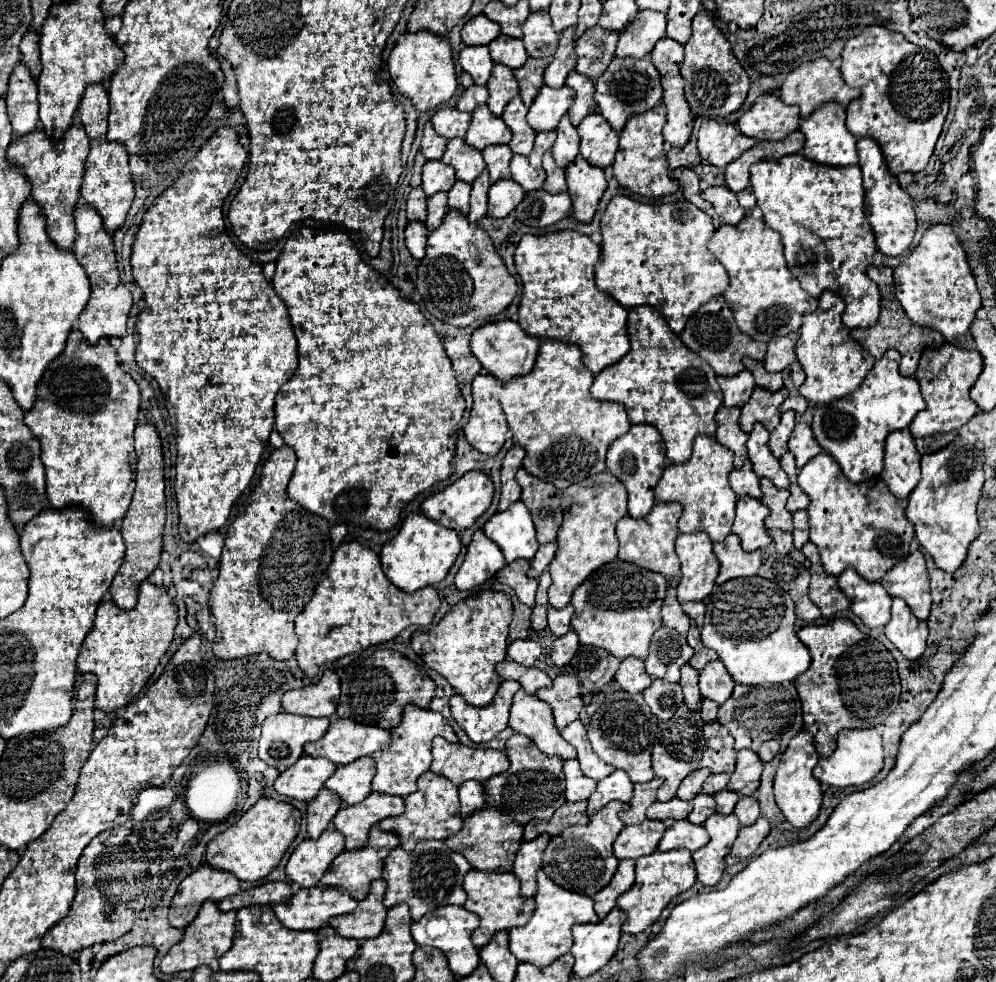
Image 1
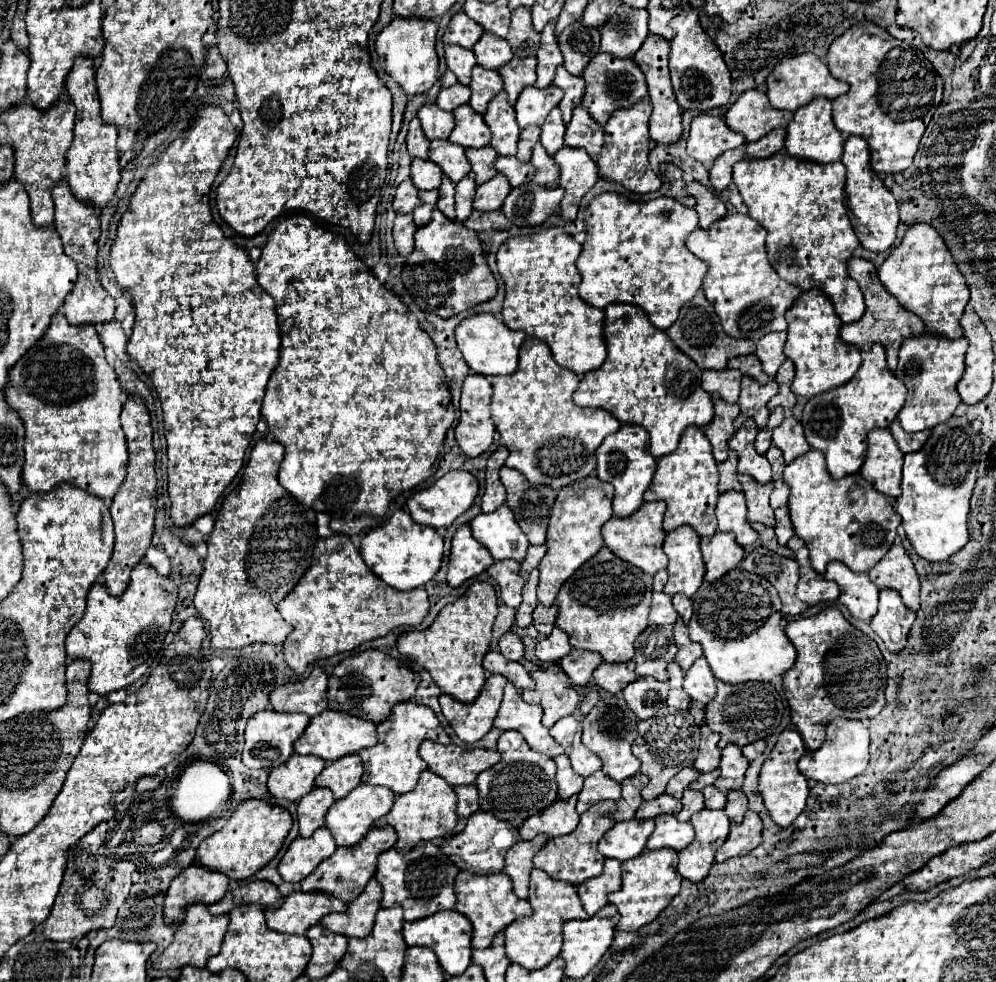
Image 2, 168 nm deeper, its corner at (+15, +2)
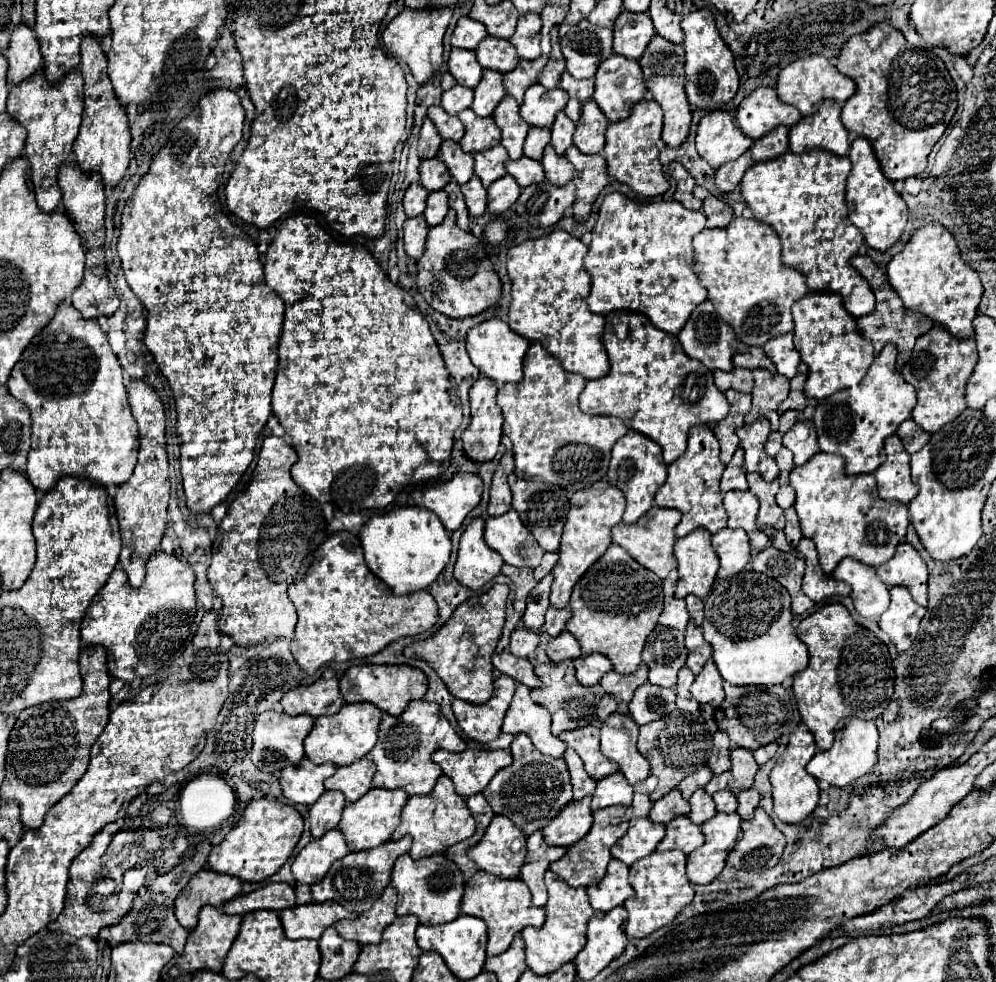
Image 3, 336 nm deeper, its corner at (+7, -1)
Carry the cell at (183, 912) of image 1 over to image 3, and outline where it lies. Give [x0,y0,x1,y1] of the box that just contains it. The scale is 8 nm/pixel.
[175,870,243,930]

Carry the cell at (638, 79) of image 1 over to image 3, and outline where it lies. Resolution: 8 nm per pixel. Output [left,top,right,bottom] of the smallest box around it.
[593,54,645,122]

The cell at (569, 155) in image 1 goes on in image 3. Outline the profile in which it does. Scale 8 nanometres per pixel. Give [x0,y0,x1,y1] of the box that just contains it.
[551,112,575,156]

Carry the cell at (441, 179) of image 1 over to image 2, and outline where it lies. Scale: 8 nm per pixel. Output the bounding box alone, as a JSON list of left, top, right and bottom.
[411,159,443,189]

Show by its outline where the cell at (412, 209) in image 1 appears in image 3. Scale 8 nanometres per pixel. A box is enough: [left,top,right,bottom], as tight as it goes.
[403,184,427,218]

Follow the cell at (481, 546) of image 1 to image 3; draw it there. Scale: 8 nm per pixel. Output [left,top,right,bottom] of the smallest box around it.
[455,518,503,590]

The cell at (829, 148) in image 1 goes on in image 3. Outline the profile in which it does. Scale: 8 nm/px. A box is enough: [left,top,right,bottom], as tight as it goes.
[789,100,849,156]

